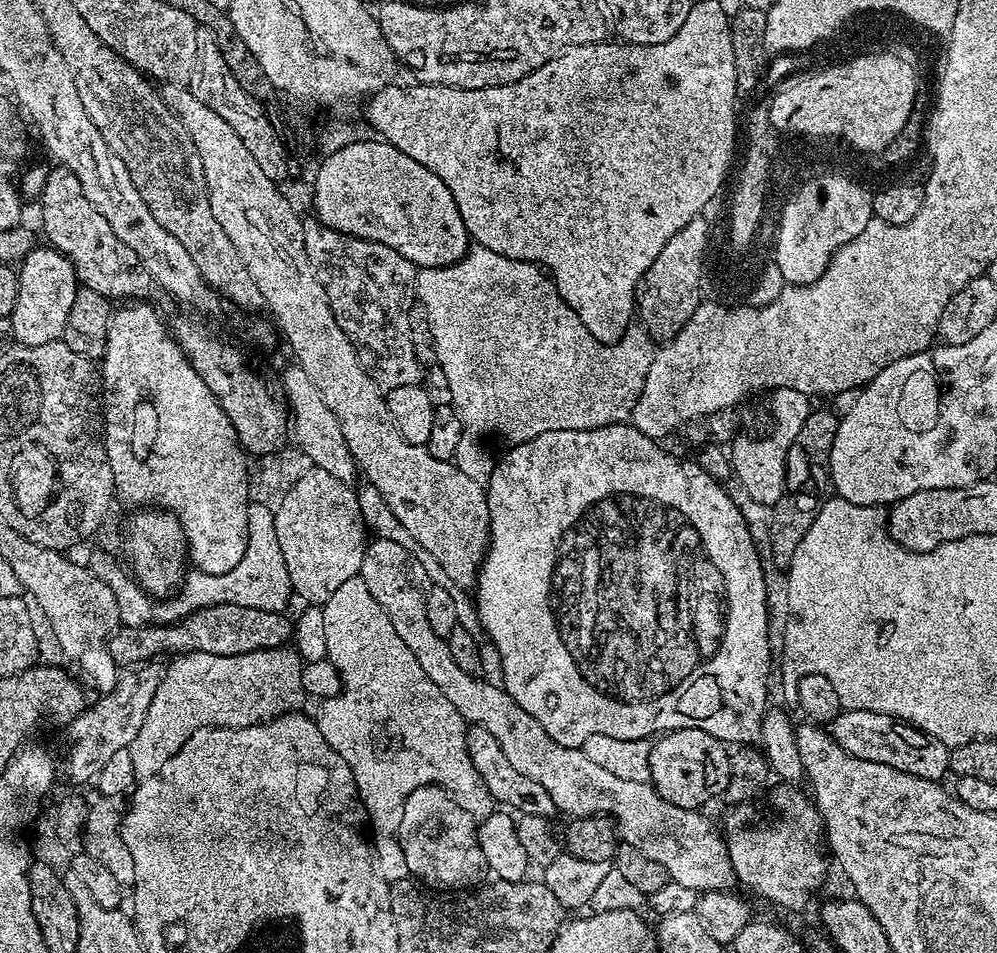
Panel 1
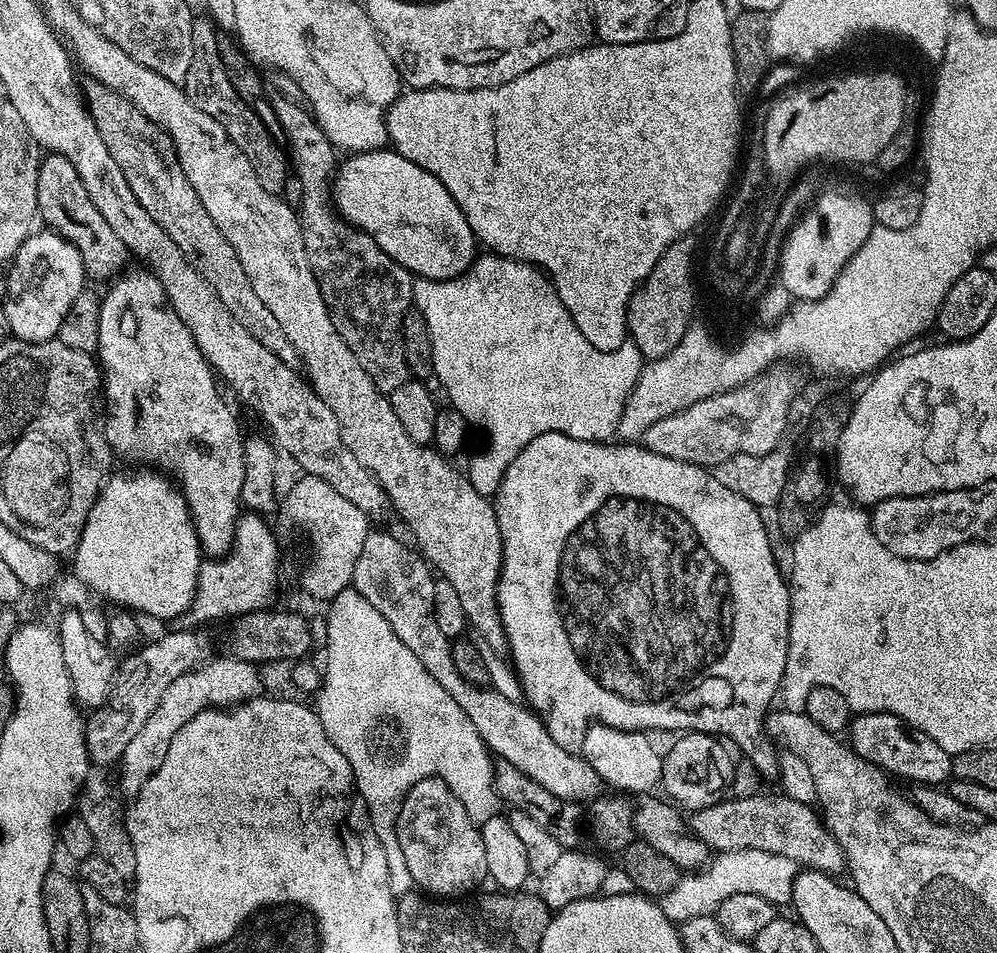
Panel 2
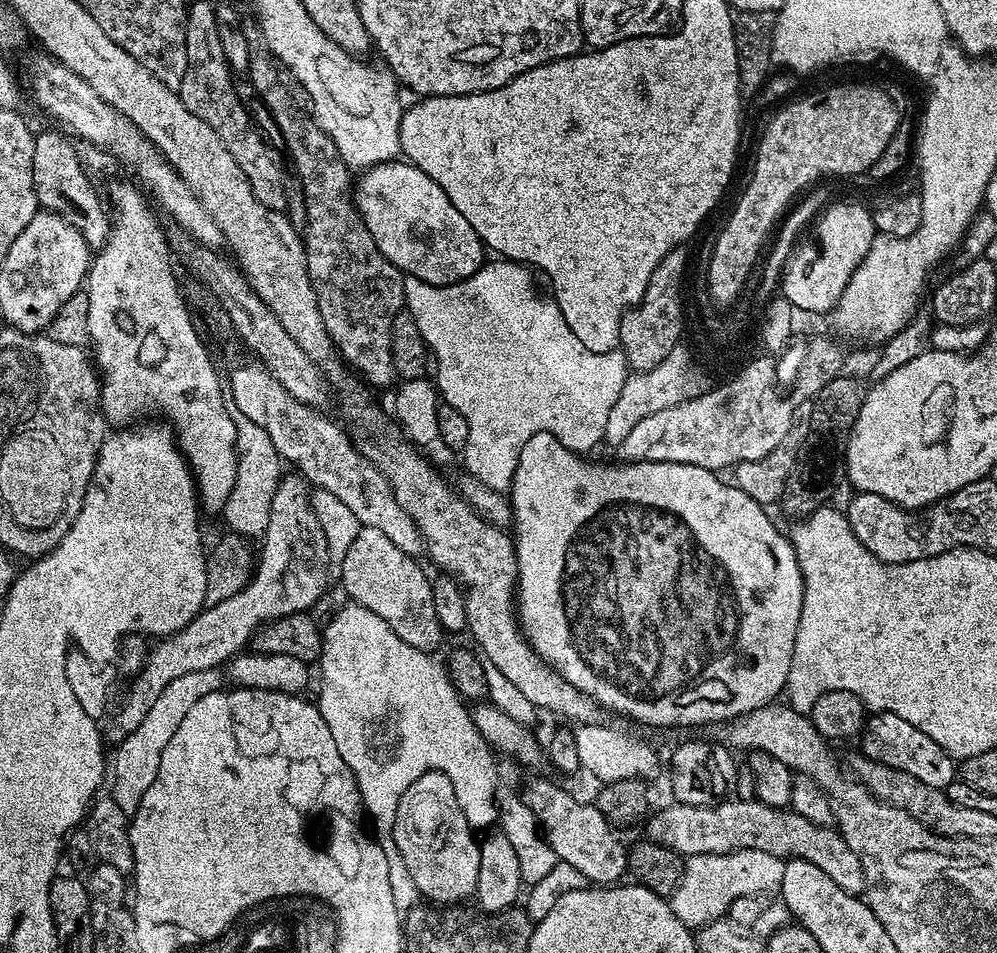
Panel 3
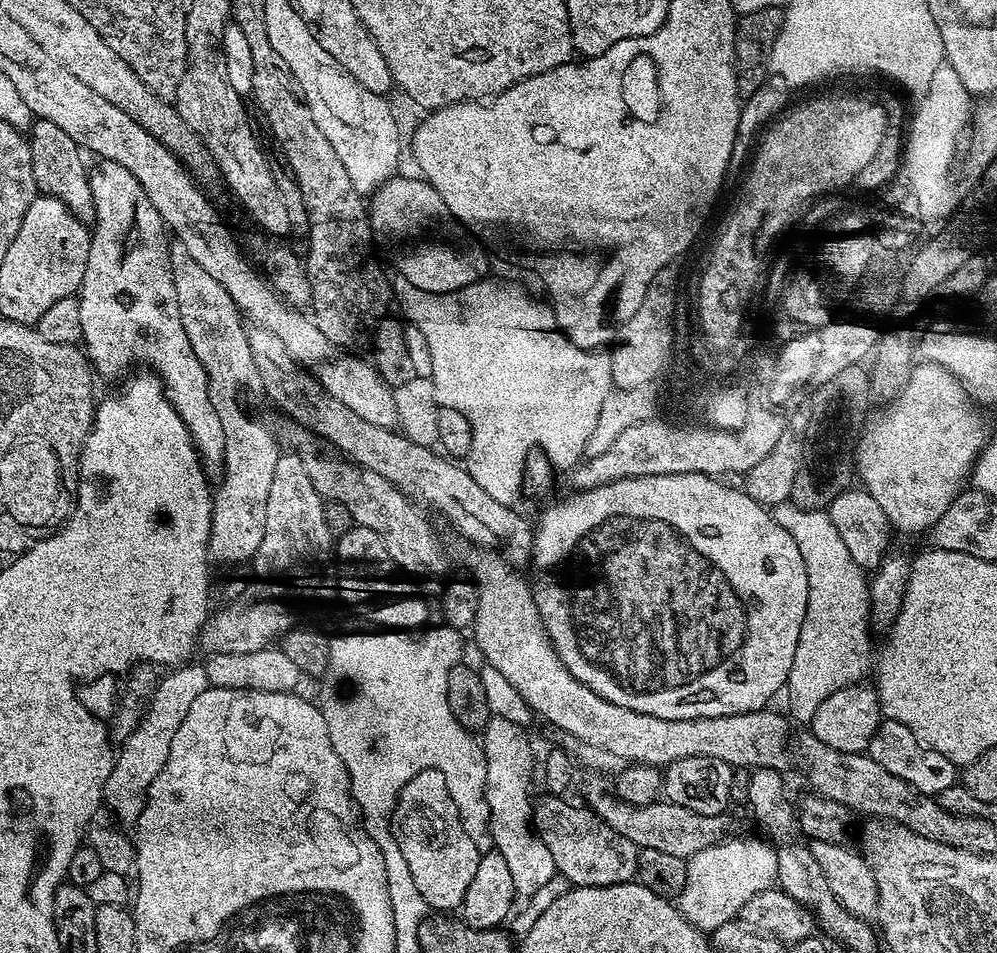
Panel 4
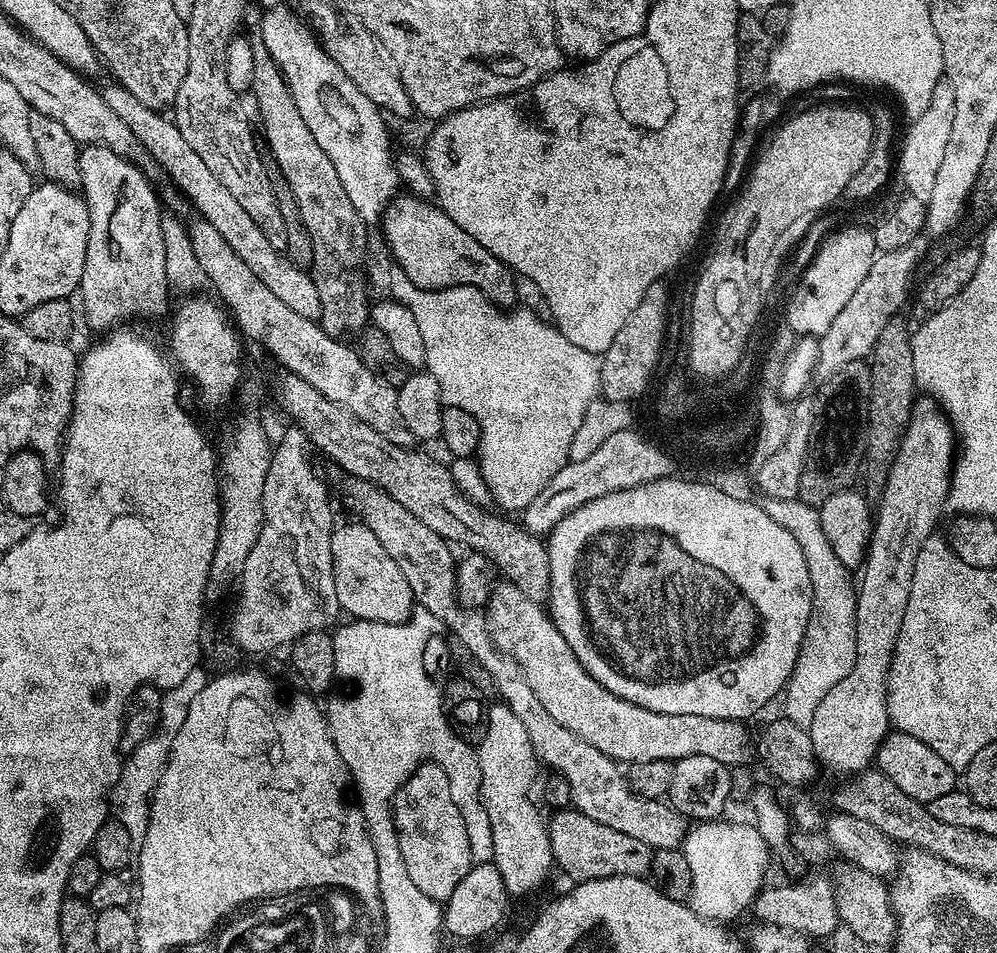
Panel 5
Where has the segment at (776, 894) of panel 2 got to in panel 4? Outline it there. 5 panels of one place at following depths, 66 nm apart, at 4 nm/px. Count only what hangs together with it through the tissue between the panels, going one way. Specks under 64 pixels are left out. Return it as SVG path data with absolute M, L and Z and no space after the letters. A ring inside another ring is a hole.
M736 836L733 840L726 839L721 839L719 842L698 850L688 860L686 886L683 897L678 904L680 911L687 915L690 923L705 934L711 934L718 926L722 926L725 918L735 917L742 905L750 902L750 898L754 898L754 894L773 887L777 883L778 854L777 849L771 843L762 838L751 840L748 836Z

